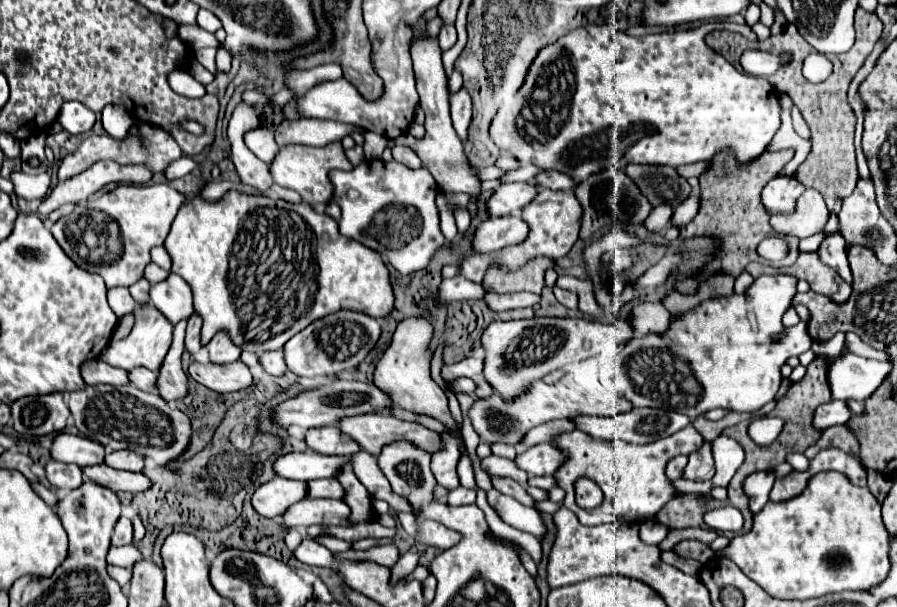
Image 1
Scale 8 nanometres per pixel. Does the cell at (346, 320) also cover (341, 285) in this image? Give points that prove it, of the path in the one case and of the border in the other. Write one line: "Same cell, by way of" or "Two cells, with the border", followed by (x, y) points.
Two cells, with the border (282, 348), (299, 331), (337, 311), (358, 311), (381, 321)

